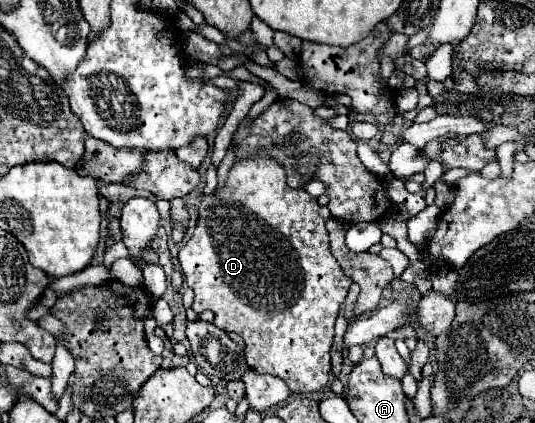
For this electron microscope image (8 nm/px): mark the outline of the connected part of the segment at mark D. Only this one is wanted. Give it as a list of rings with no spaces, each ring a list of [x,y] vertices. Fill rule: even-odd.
[[[309,148],[297,162],[295,162],[295,170],[301,174],[301,184],[297,188],[289,188],[287,184],[287,174],[285,174],[285,168],[275,160],[271,158],[267,152],[259,150],[255,156],[251,158],[243,158],[243,160],[235,160],[235,164],[231,166],[229,174],[227,174],[227,180],[225,180],[225,186],[223,188],[215,188],[213,194],[205,196],[205,194],[191,194],[189,202],[197,206],[197,226],[193,230],[193,236],[187,240],[187,244],[179,250],[179,262],[181,262],[181,268],[183,268],[183,276],[185,276],[185,282],[189,288],[193,288],[195,292],[195,302],[193,302],[193,310],[195,312],[203,312],[203,310],[213,310],[215,312],[215,324],[221,328],[221,330],[231,330],[235,334],[239,334],[243,338],[243,342],[247,344],[247,364],[251,368],[255,368],[257,372],[261,374],[271,374],[271,376],[277,376],[281,378],[289,388],[291,392],[295,394],[305,394],[305,392],[317,392],[321,390],[327,380],[329,380],[329,370],[331,370],[331,358],[329,358],[329,348],[331,348],[331,342],[333,342],[333,324],[335,324],[335,318],[337,318],[337,310],[339,310],[339,304],[345,300],[347,296],[347,290],[349,290],[349,284],[351,284],[351,278],[347,278],[339,266],[339,262],[335,260],[335,256],[331,254],[329,250],[329,236],[327,236],[327,230],[325,230],[325,222],[331,218],[331,212],[327,206],[319,206],[317,204],[317,198],[313,198],[311,194],[305,192],[305,184],[309,180],[313,180],[315,176],[315,168],[319,166],[319,160],[321,160],[321,152],[317,148]]]

